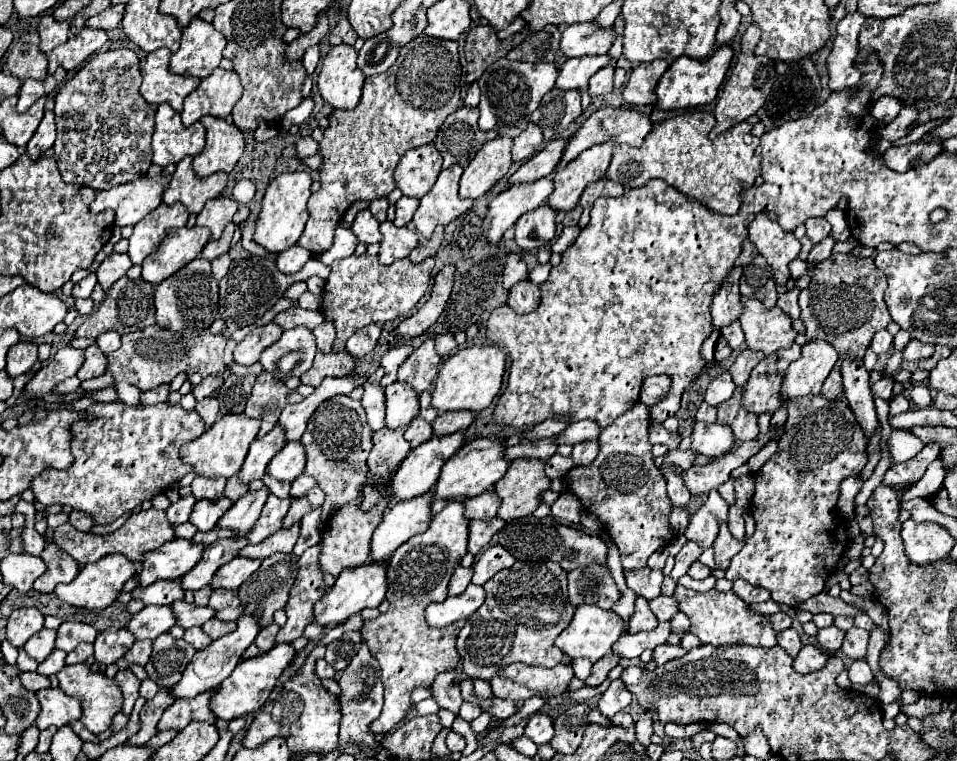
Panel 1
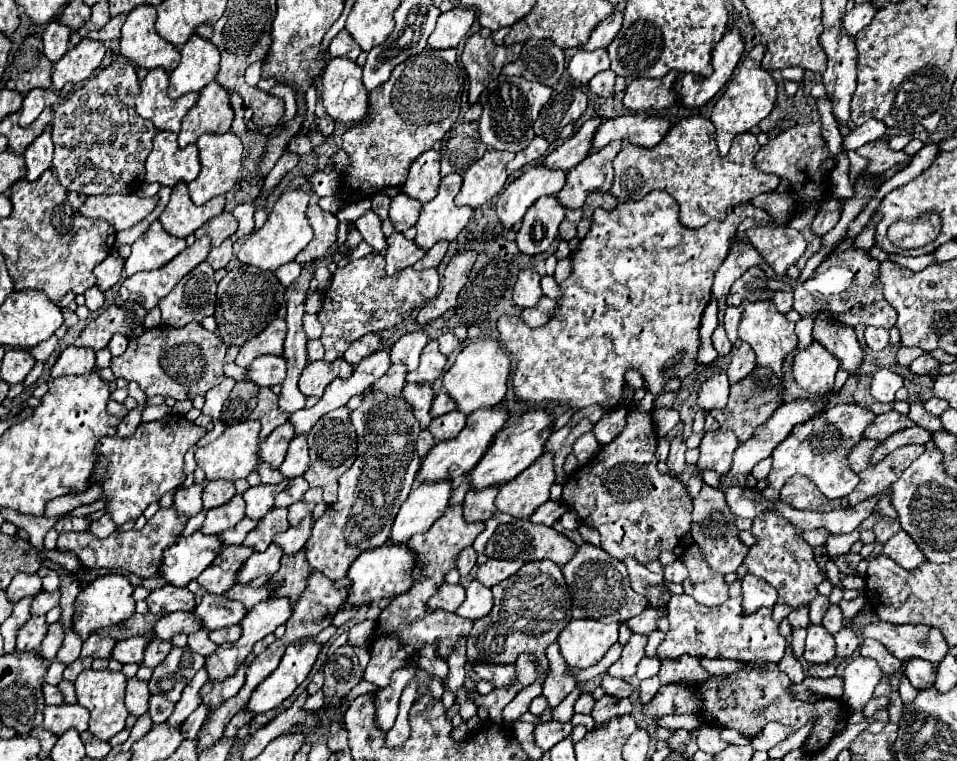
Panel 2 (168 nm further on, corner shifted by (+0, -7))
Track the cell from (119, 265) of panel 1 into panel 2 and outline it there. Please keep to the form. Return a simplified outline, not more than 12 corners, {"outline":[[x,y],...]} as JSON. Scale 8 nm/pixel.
{"outline":[[113,249],[95,267],[97,287],[107,291],[121,281],[123,257]]}

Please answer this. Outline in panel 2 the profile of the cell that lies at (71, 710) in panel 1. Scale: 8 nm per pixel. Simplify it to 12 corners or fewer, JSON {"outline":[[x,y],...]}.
{"outline":[[81,705],[45,707],[43,729],[63,735],[87,731],[89,713]]}

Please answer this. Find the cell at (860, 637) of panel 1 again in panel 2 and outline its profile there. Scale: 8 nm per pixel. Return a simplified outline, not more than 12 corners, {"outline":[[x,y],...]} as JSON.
{"outline":[[849,627],[833,635],[837,657],[849,657],[859,637]]}

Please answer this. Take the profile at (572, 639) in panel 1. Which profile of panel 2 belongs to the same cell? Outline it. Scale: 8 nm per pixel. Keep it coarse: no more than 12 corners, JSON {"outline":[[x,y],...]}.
{"outline":[[571,619],[559,635],[567,665],[587,669],[619,637],[619,623]]}

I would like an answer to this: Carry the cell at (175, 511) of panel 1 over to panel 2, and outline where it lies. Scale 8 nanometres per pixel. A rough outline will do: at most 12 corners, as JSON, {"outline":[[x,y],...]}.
{"outline":[[207,479],[177,489],[175,509],[193,517],[203,509]]}

